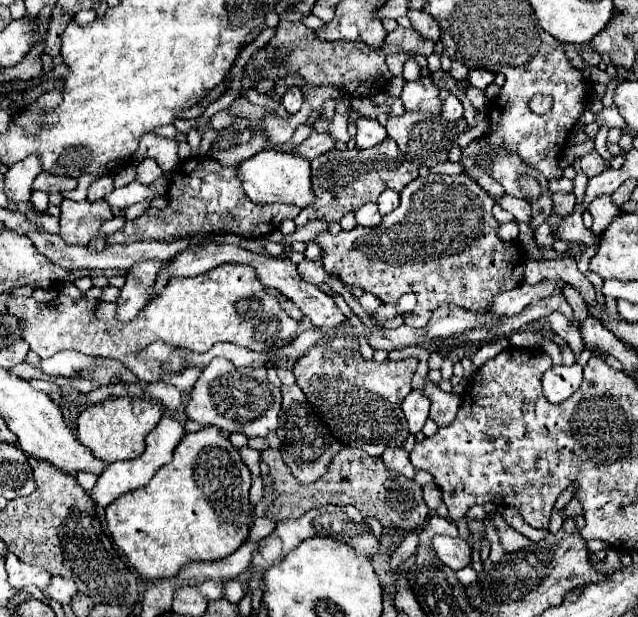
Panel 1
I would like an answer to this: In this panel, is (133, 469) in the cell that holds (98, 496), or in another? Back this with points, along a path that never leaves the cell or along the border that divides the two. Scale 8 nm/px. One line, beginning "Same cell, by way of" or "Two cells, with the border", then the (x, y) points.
Same cell, by way of (133, 478)

